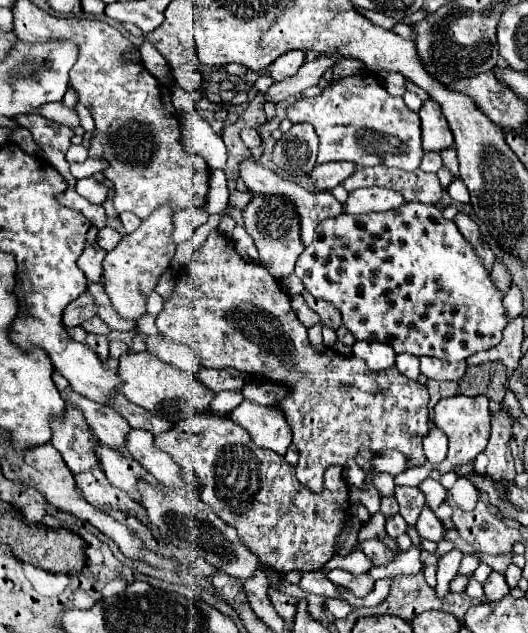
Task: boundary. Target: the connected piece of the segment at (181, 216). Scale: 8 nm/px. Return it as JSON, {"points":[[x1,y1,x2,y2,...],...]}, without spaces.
{"points":[[187,208,185,212,177,212,173,214,173,234,171,234,171,240,175,244,181,244,185,240,191,238,193,230,199,226,199,224,205,224,207,222,207,216,203,208]]}

